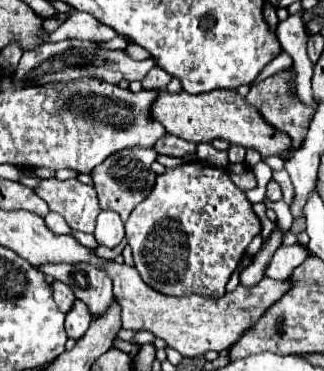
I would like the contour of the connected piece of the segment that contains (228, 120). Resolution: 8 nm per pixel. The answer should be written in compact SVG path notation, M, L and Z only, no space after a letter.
M156 66L142 80L144 90L160 90L156 100L150 106L150 118L160 122L168 134L184 138L188 142L196 142L196 144L222 138L230 144L254 148L262 156L282 156L288 150L288 144L290 144L288 136L282 136L282 132L276 132L270 124L264 124L256 108L252 108L246 102L246 98L242 98L236 90L216 90L216 92L206 92L198 96L186 94L186 92L170 94L168 90L164 90L170 80L172 76L168 76L168 72Z

